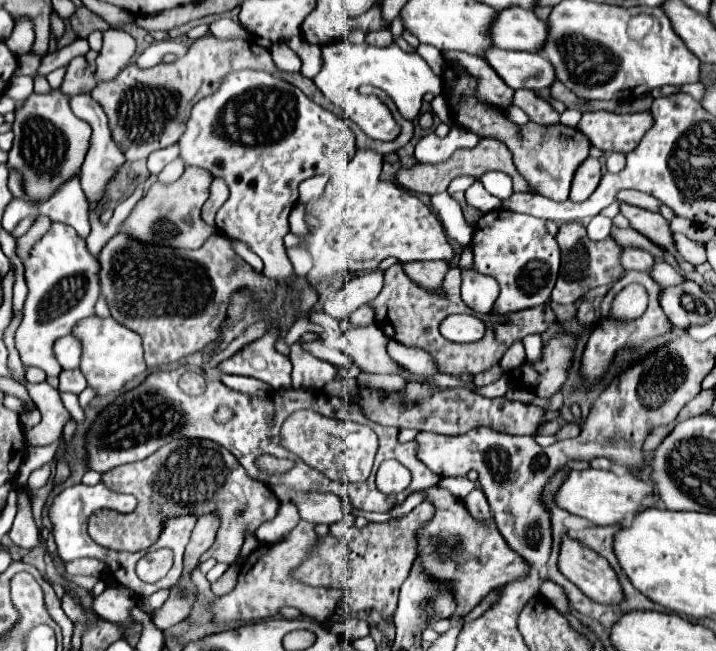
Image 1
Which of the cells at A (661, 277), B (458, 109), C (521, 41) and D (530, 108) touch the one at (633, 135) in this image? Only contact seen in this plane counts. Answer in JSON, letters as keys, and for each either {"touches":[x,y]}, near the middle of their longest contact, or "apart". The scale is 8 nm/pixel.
{"A":"apart","B":{"touches":[585,136]},"C":"apart","D":"apart"}

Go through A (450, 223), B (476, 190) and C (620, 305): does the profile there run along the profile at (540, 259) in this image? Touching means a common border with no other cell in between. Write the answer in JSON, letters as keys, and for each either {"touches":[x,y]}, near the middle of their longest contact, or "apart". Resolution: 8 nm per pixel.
{"A":{"touches":[472,236]},"B":{"touches":[491,210]},"C":"apart"}

